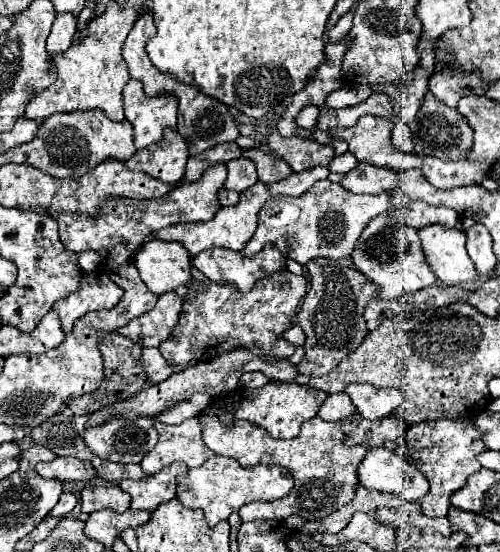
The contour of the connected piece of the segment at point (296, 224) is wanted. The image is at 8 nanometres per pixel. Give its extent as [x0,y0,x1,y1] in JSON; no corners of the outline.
[239,179,409,265]

